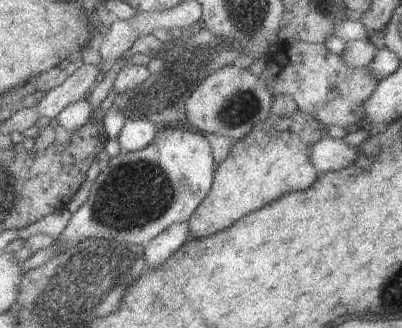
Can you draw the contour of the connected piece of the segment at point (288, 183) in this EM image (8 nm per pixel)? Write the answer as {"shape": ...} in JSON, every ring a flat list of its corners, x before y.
{"shape":[[297,110,290,117,272,114,271,118,266,123,259,125,249,137,234,144,229,158,220,166,214,183,214,191,210,196,207,196,190,221,193,238,203,239,227,231,254,211,270,206,293,192,307,190,307,188,315,186,321,172,315,167,310,156,310,147,313,143,327,137,327,135,323,136,325,128,327,128,326,125,301,110]]}

